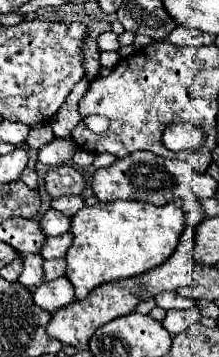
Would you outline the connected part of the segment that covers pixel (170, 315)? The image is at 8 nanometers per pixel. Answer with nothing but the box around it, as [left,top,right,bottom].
[162,306,202,336]

